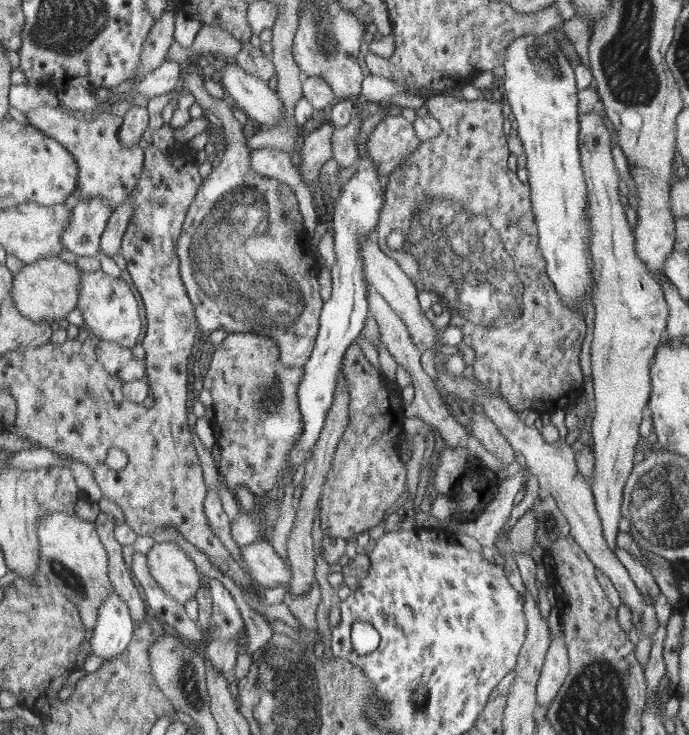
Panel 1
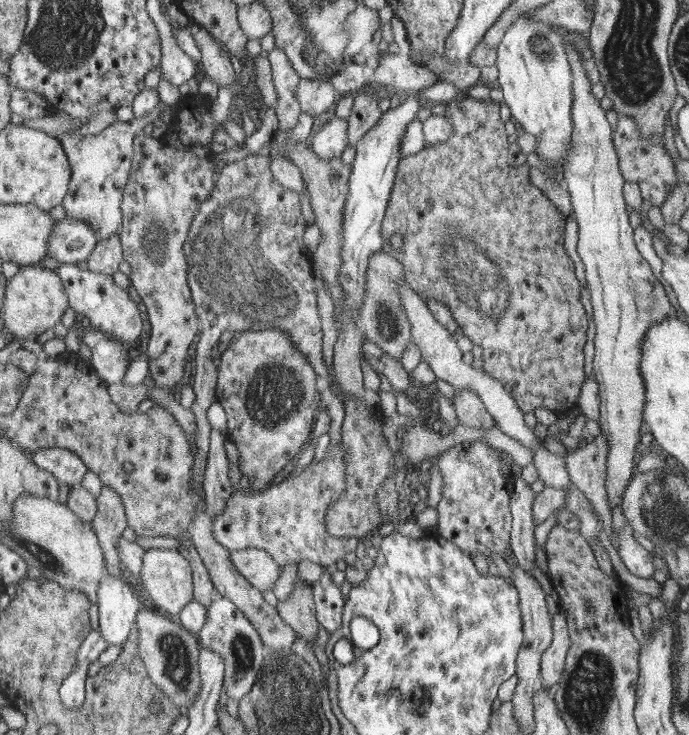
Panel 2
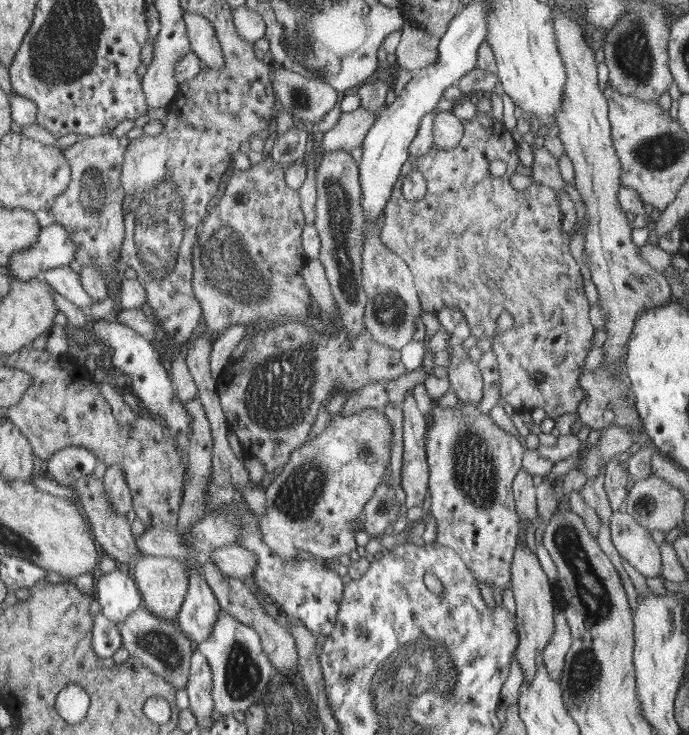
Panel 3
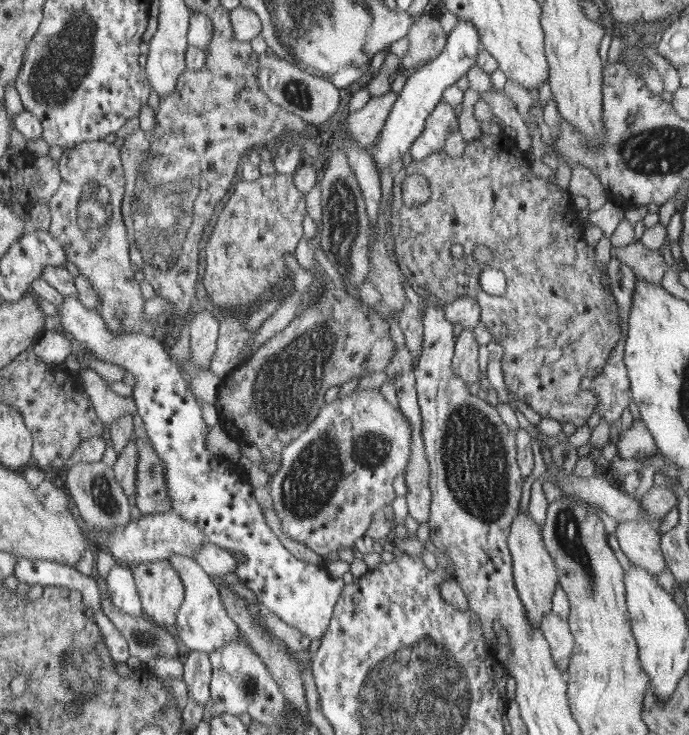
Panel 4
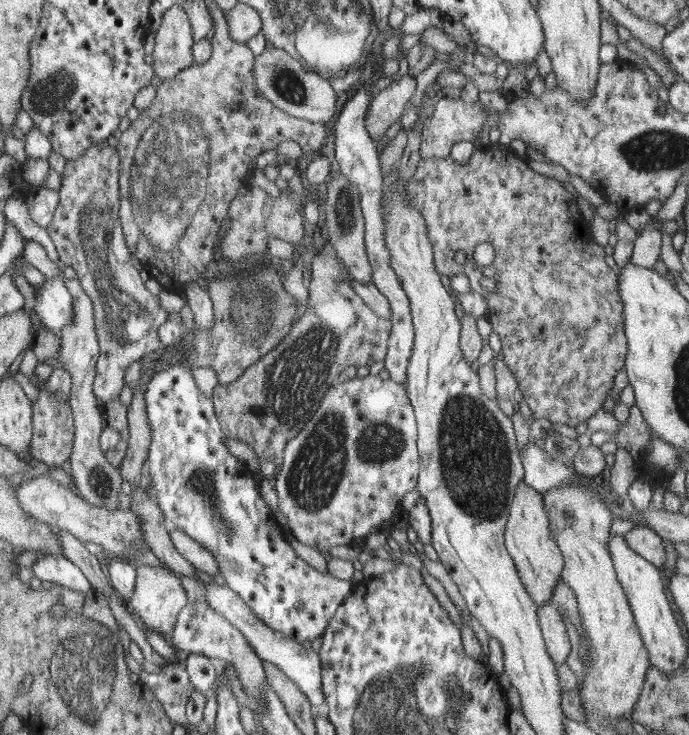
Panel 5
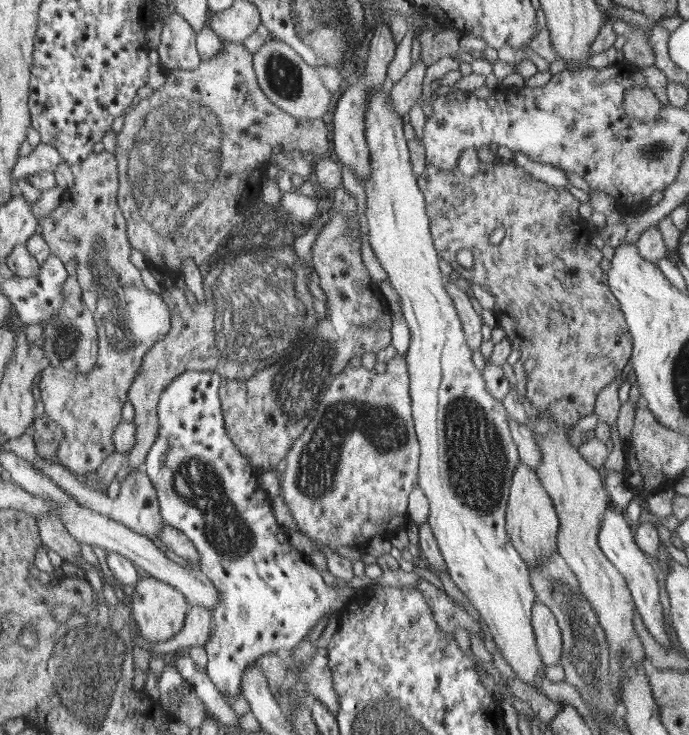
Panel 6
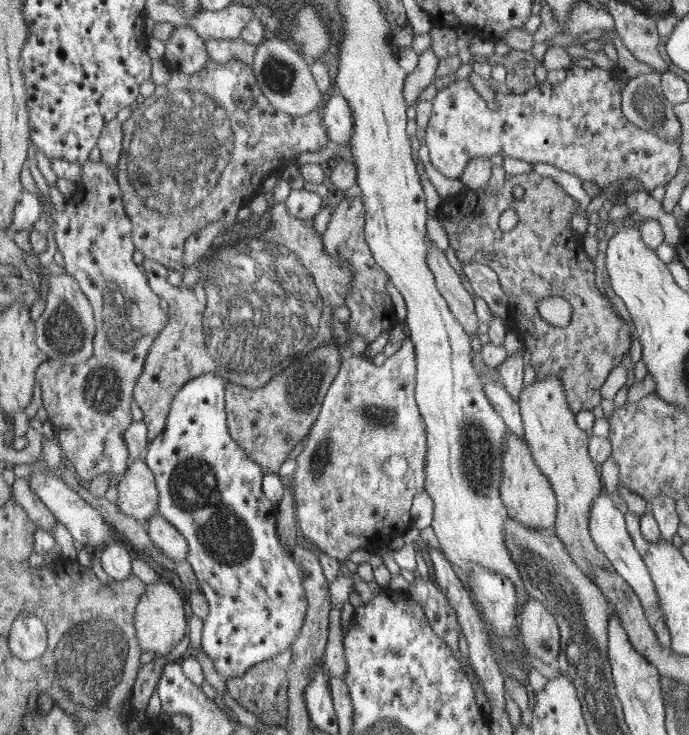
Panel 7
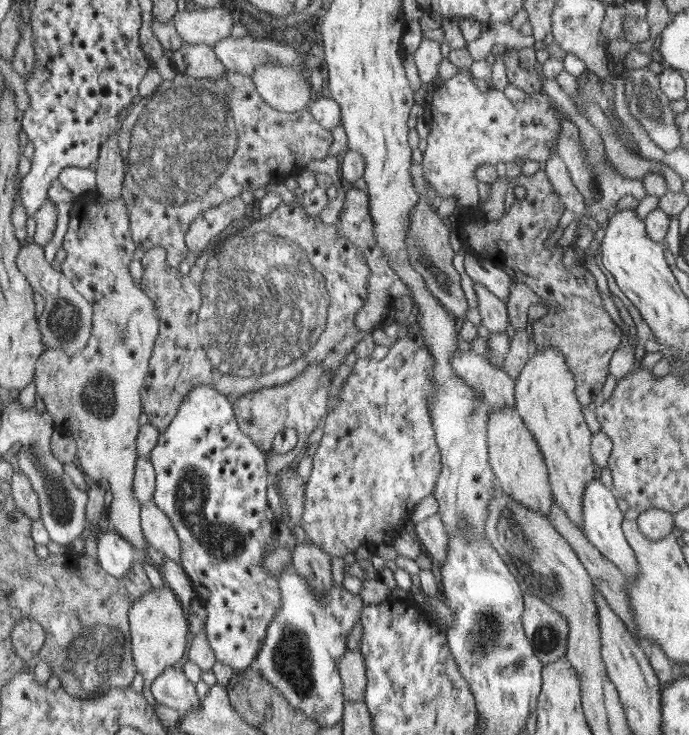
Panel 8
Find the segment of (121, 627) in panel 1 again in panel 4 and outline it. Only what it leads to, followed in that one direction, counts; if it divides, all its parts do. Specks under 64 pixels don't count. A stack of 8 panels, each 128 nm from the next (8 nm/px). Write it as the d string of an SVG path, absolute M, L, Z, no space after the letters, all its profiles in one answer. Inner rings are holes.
M113 565L107 572L102 587L109 593L111 602L121 613L129 616L142 615L132 571L127 567L122 568L119 565Z

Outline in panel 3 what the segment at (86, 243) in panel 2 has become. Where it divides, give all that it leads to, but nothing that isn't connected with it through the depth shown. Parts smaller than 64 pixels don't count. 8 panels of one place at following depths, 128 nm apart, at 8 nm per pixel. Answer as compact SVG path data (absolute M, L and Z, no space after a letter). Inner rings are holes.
M55 224L41 227L35 244L17 252L5 265L9 269L9 278L11 281L29 281L48 269L68 266L75 258L74 246L67 229Z

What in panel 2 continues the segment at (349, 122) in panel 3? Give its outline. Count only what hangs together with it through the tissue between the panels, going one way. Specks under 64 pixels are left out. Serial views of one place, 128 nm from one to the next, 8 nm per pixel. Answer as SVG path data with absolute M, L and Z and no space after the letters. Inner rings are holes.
M330 116L330 119L311 138L311 150L323 160L339 157L346 148L348 122Z

